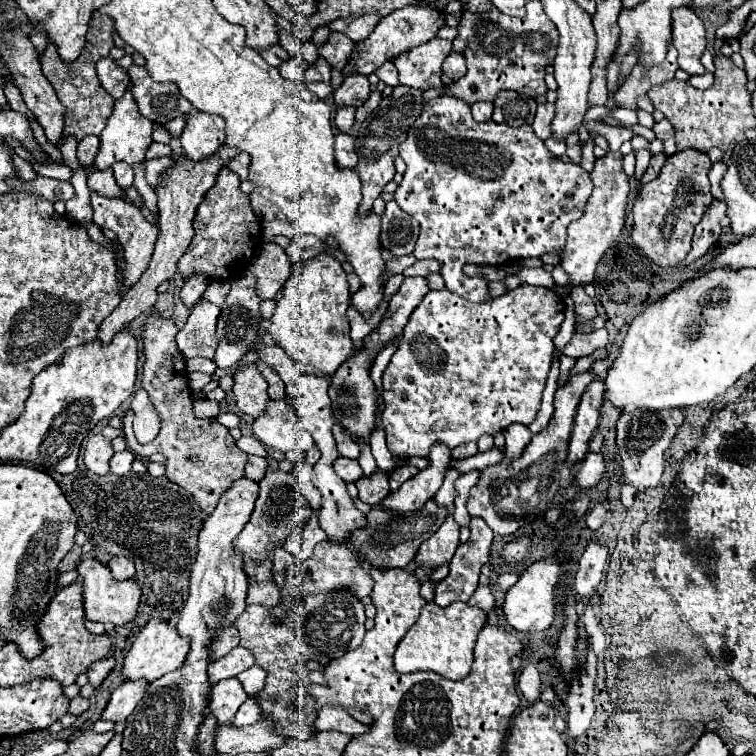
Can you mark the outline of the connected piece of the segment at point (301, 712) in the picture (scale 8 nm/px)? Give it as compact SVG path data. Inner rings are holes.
M335 590L335 594L317 594L313 596L313 610L309 616L305 616L305 628L295 622L293 618L283 618L275 622L275 618L271 618L271 608L265 608L261 604L249 604L243 614L235 620L235 626L241 634L241 642L239 646L247 648L253 656L255 662L267 672L267 684L265 688L255 696L255 700L261 704L263 708L263 720L273 720L277 724L277 730L283 732L285 736L293 736L299 740L305 740L309 736L315 734L315 720L317 720L317 710L315 710L315 698L309 698L307 694L307 684L313 684L309 680L309 668L307 662L317 660L317 656L329 656L329 658L339 658L343 654L347 654L347 650L355 650L355 646L361 644L363 636L365 636L365 612L363 612L363 604L359 598L355 598L355 594L347 594L347 590Z

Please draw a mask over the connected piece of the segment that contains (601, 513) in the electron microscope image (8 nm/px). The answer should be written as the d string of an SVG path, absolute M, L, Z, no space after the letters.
M595 504L595 506L589 510L589 514L587 514L587 526L589 526L591 530L597 530L597 528L605 522L605 516L607 516L605 506Z

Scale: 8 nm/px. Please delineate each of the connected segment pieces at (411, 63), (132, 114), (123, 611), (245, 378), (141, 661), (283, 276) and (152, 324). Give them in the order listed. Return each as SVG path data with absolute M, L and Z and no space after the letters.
M433 38L427 44L411 48L393 58L399 72L399 82L409 88L429 90L443 88L441 64L451 54L451 40Z
M127 88L125 96L115 102L113 114L111 114L111 118L107 118L107 126L99 134L101 146L99 146L99 152L97 152L97 158L95 158L93 166L97 170L105 170L105 168L111 168L113 162L119 162L119 160L123 160L127 164L143 162L145 160L145 152L151 146L151 142L153 142L151 132L153 132L153 124L139 114L139 110L137 110L137 106L133 102L133 96L131 96L131 88Z
M83 560L77 568L79 576L83 578L85 590L83 590L83 606L87 620L93 622L103 622L103 624L113 624L113 626L125 626L135 620L137 608L141 602L141 586L133 578L129 580L115 580L111 576L111 570L103 566L99 560Z
M255 364L245 366L233 372L233 380L235 380L233 394L239 410L251 418L263 416L269 396L267 396L267 380L259 372L259 368Z
M153 618L147 622L147 626L137 634L127 658L125 658L125 666L123 666L123 676L127 680L139 680L145 678L149 682L165 676L167 672L177 670L179 666L183 666L183 662L187 660L187 650L191 650L191 642L187 642L187 638L183 638L167 620L161 618Z
M263 244L259 254L251 260L251 272L257 278L257 294L261 300L275 298L291 276L291 262L287 252L277 244Z
M153 312L143 320L141 338L143 338L145 364L143 364L141 386L147 390L151 402L155 404L161 416L161 434L149 444L139 444L131 424L134 415L132 410L129 410L122 420L123 434L125 434L127 446L131 448L135 456L147 458L159 452L167 458L165 476L171 482L185 488L195 498L205 522L205 518L217 506L225 490L231 488L231 484L243 476L243 468L247 464L247 452L235 446L235 440L229 434L229 430L221 426L217 420L201 420L193 414L193 392L189 390L187 372L183 370L185 358L179 354L179 348L175 342L177 332L179 328L175 326L175 322L171 318L163 318L159 312Z

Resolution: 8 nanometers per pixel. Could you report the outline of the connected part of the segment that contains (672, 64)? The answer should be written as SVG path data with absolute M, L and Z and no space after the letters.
M669 42L665 62L661 62L659 66L651 66L651 68L645 68L645 66L639 66L639 64L633 68L633 72L629 74L625 84L615 92L617 104L623 106L623 108L629 108L629 110L637 110L635 98L645 96L651 90L651 86L655 86L655 84L663 84L667 80L673 80L677 70L679 70L677 50Z

